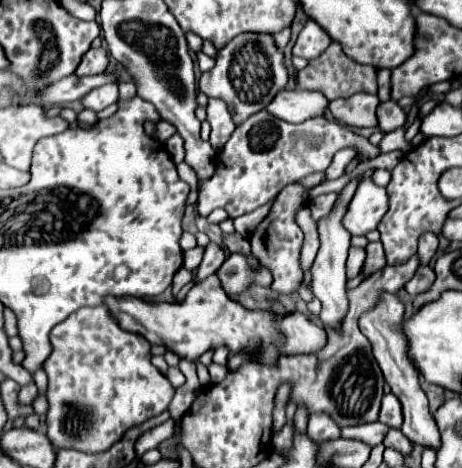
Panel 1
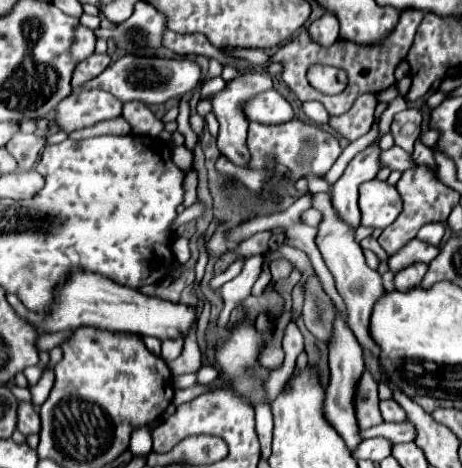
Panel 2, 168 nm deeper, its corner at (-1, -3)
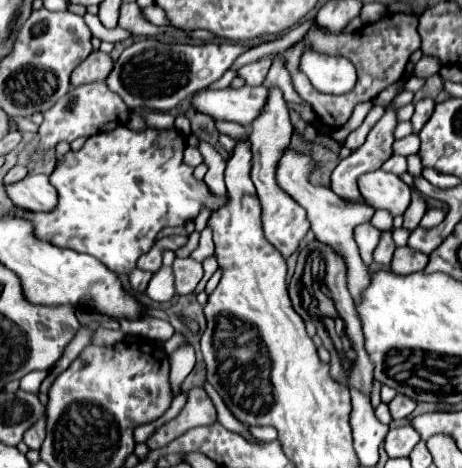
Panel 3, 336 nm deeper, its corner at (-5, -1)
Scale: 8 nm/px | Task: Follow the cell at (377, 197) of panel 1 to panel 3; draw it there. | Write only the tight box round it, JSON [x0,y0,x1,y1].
[358,170,412,216]

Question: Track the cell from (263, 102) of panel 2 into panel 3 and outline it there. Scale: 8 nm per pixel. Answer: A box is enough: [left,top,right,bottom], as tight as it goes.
[190,86,268,126]

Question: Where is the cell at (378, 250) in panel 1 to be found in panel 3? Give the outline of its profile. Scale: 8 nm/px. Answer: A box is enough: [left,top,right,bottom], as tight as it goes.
[354,224,380,264]

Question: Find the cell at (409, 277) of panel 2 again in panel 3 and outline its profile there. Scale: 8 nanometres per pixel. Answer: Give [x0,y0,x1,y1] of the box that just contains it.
[390,246,428,274]

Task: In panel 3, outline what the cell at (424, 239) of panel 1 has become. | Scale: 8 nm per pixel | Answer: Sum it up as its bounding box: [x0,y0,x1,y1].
[420,208,444,228]

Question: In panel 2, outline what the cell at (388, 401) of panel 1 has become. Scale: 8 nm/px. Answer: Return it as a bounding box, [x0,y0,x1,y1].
[380,400,406,422]

